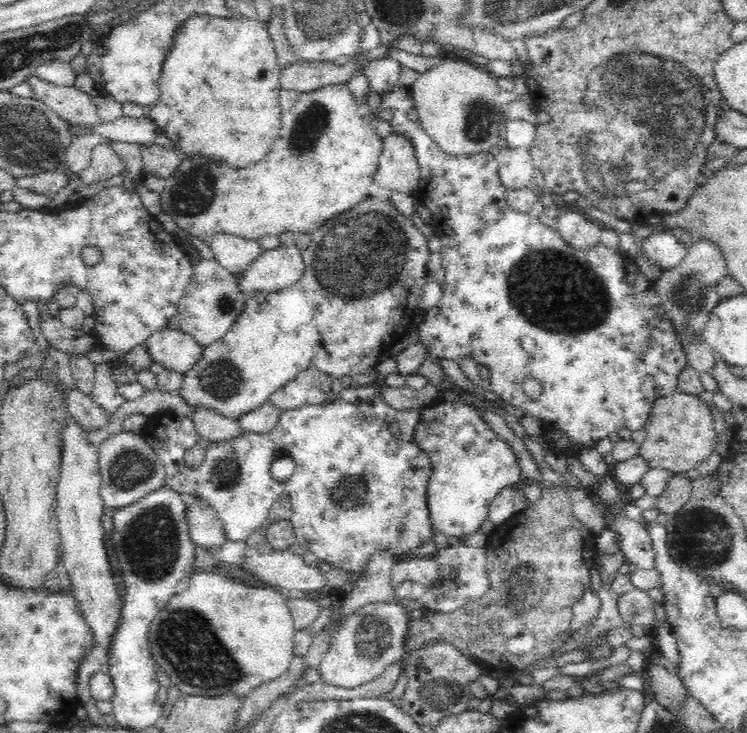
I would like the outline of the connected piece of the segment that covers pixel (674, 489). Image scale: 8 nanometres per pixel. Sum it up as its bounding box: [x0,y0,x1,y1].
[657,474,695,516]

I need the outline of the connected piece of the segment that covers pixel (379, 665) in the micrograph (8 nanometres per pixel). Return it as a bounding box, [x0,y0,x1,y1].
[317,603,417,690]

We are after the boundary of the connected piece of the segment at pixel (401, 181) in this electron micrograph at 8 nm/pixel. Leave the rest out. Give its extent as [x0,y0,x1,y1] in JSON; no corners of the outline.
[377,133,421,195]

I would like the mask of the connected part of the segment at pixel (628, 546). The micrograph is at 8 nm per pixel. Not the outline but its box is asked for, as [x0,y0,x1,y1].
[586,471,655,569]

